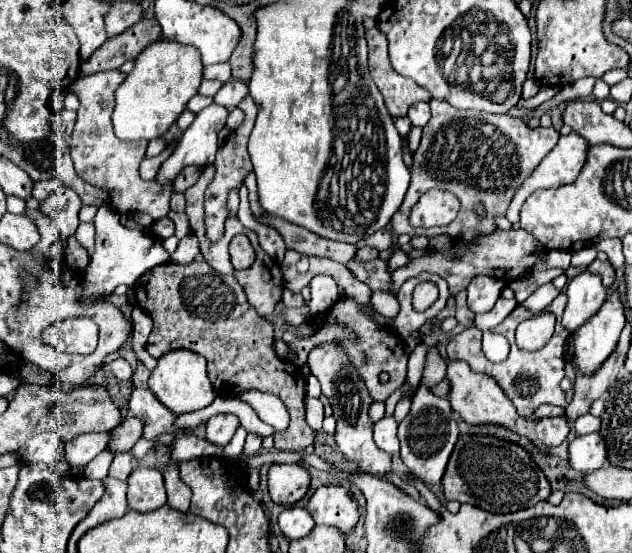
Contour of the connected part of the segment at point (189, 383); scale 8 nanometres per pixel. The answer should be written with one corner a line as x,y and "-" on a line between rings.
173,349
173,351
167,351
165,355
161,355
157,359
155,369
151,371
149,389
175,415
203,409
203,407
207,407
215,399
215,391
213,391
211,381
207,377
205,359
199,357
195,351
189,351
189,349

